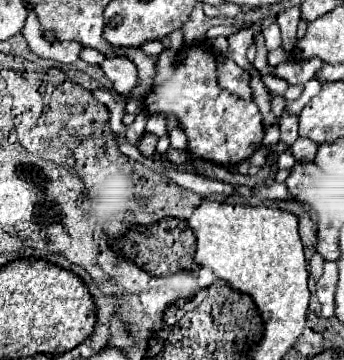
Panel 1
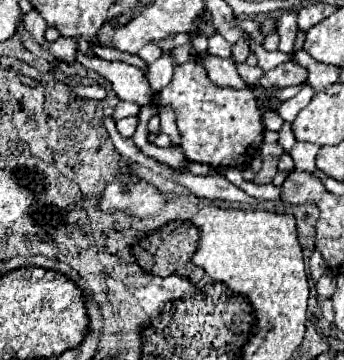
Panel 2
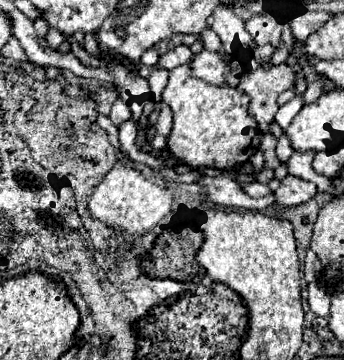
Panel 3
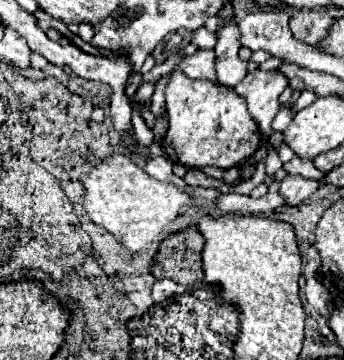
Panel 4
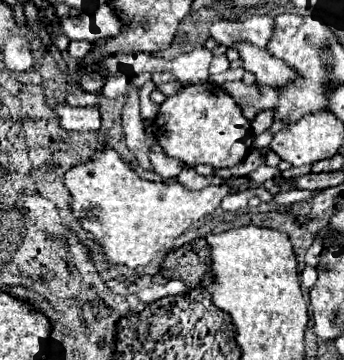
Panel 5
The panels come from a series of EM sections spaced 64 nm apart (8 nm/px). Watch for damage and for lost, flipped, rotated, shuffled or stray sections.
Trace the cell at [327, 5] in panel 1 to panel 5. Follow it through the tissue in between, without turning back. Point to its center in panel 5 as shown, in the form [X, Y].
[306, 43]

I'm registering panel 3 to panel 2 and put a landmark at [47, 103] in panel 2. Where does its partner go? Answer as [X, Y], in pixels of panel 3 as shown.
[46, 108]

